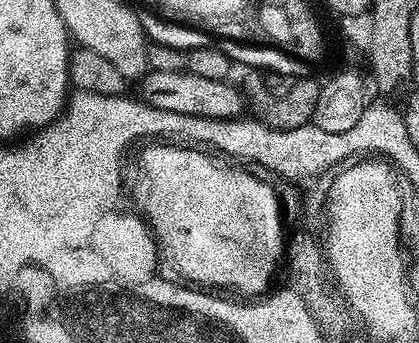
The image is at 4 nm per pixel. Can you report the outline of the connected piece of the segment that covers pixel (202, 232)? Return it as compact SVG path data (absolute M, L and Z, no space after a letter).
M174 144L170 150L160 150L155 154L146 155L143 160L144 171L154 172L150 182L143 176L138 177L137 188L138 198L143 198L146 209L149 210L149 218L153 218L153 226L157 226L157 234L161 234L161 246L165 246L165 254L173 258L173 266L177 266L177 274L183 276L189 274L189 278L197 278L197 282L213 282L213 286L221 286L225 294L241 294L241 298L251 298L253 294L278 294L279 290L263 290L263 288L275 288L271 284L271 276L277 268L275 260L281 254L281 220L285 216L305 212L305 178L293 178L293 175L280 173L279 170L263 164L254 164L251 162L242 162L238 159L236 162L209 162L209 158L201 158L201 154L177 154L177 144Z

